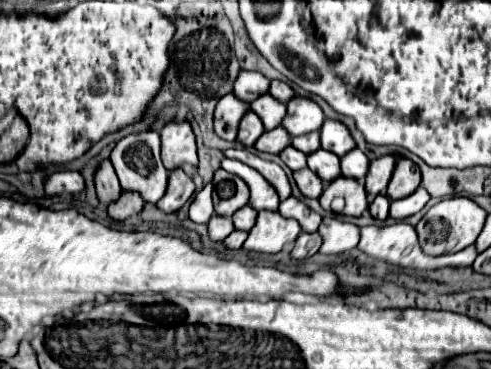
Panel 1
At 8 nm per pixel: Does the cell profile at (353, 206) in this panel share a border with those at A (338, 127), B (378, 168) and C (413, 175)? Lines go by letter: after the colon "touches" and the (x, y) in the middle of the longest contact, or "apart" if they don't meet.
A: apart
B: touches (366, 191)
C: apart

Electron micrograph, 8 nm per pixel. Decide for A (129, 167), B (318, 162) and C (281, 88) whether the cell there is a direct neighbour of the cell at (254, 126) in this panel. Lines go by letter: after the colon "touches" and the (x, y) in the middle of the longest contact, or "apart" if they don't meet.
A: apart
B: apart
C: apart

